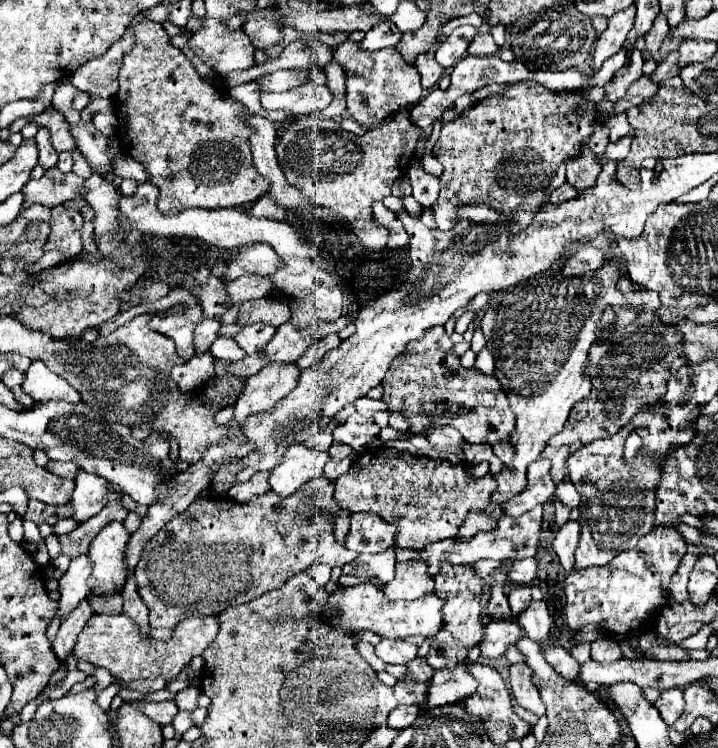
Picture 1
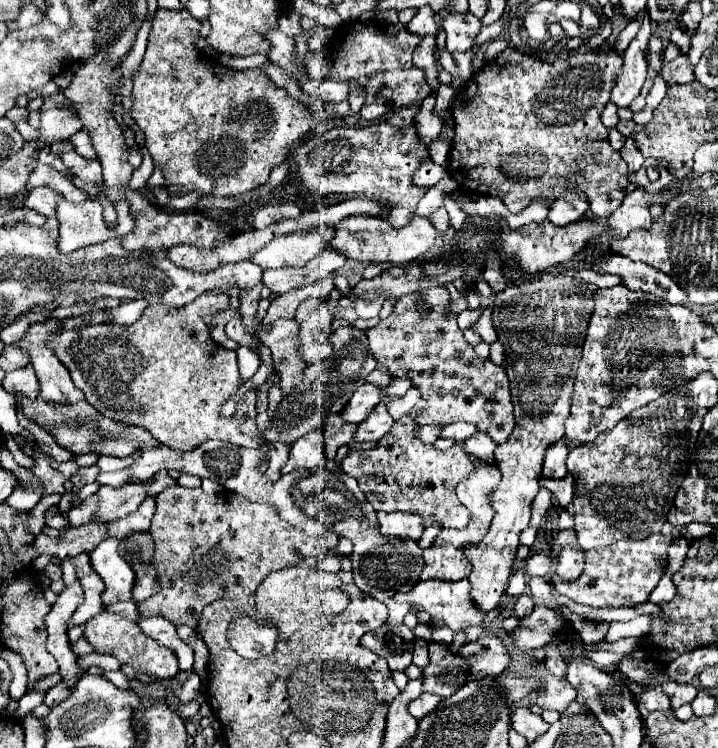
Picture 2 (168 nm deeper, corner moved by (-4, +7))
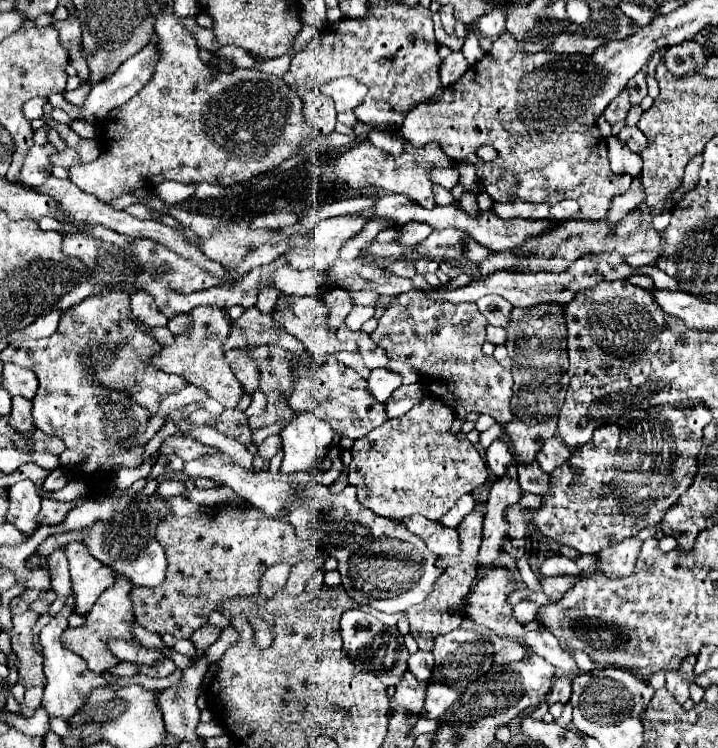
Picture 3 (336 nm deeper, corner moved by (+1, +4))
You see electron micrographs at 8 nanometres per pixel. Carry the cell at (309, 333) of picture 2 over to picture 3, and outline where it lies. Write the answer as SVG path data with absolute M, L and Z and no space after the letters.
M338 288L338 290L330 292L324 298L324 302L332 310L330 312L330 318L328 318L328 326L330 328L338 328L344 322L344 318L348 316L348 312L352 310L352 306L354 306L354 300L350 296L350 288Z

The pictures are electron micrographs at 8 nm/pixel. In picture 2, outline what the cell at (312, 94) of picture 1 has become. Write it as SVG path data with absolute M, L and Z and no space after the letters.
M309 79L307 83L303 83L301 91L311 97L323 99L323 103L339 103L343 99L349 99L349 87L346 81Z

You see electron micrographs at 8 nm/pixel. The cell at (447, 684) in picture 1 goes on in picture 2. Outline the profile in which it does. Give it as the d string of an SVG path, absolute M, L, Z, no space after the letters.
M491 637L463 645L459 655L469 663L469 673L473 679L501 675L511 657L509 649L499 639L491 639Z

